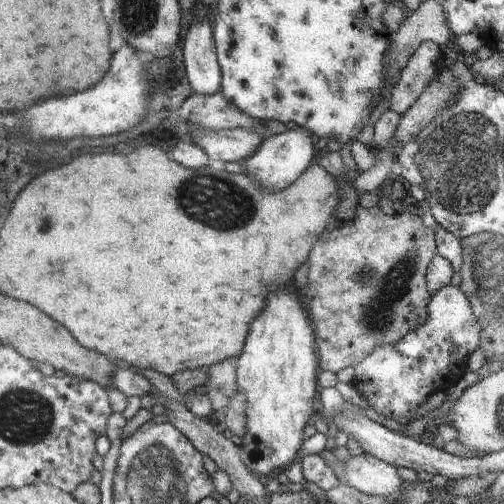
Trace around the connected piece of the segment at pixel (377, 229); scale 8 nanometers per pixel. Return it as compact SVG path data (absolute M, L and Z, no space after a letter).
M357 206L355 218L347 221L340 228L332 228L328 232L328 236L324 234L317 244L314 245L313 252L310 253L310 267L308 268L307 284L302 293L306 297L304 306L310 314L310 322L314 322L314 330L317 331L318 358L321 359L321 367L323 371L333 373L340 372L342 368L347 366L358 366L366 357L373 353L373 350L379 346L386 344L397 344L402 338L406 337L411 331L415 331L420 325L428 320L429 302L432 300L432 295L429 293L428 279L425 277L428 272L429 265L436 254L436 242L434 242L434 232L432 229L424 226L422 217L413 215L404 211L404 214L387 215L382 212L378 206L364 208Z

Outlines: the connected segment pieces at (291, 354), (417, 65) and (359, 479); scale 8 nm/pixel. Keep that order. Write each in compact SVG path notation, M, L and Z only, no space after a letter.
M282 290L270 296L262 313L250 324L242 353L237 360L237 382L246 395L249 429L242 437L240 456L249 472L264 479L276 470L286 470L304 440L304 428L312 414L316 394L316 362L312 328L300 308L300 298Z
M432 41L422 42L403 68L400 80L392 88L389 108L396 114L403 115L425 92L428 82L436 78L440 66L442 54L438 44Z
M329 447L319 455L340 482L346 482L348 486L368 495L384 497L387 501L396 501L401 497L403 480L396 471L397 467L366 452L350 456L346 461L338 460Z

